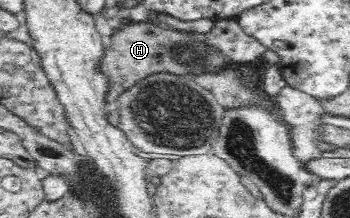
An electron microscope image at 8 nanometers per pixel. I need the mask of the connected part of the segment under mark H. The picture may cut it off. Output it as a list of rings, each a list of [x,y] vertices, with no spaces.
[[[125,22],[106,40],[105,54],[100,70],[108,79],[107,101],[116,102],[117,98],[129,87],[151,74],[201,75],[205,72],[222,74],[225,67],[233,66],[228,57],[214,49],[205,34],[183,34],[181,30],[168,26],[156,26],[153,23]]]

